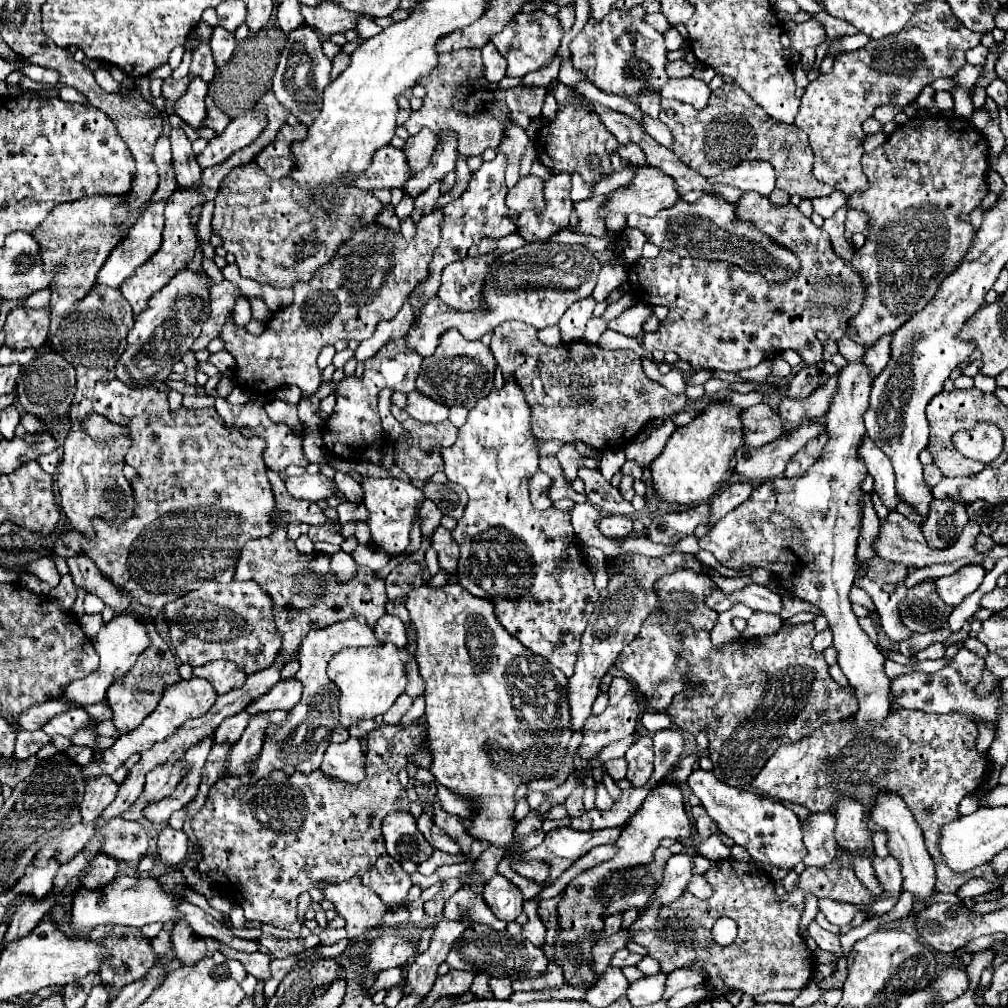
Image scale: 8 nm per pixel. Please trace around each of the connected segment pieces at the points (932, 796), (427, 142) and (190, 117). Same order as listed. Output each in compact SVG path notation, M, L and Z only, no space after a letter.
M890 711L882 723L860 727L860 731L854 727L854 715L848 715L840 721L820 725L812 735L796 743L780 745L758 773L752 787L778 799L802 803L814 813L834 813L840 797L852 797L862 803L866 829L870 833L884 831L870 817L876 795L880 791L900 795L918 821L926 849L934 859L936 891L956 893L966 881L976 877L990 883L996 881L992 865L980 865L980 869L972 869L972 873L952 873L952 869L940 861L938 849L940 825L960 817L960 801L984 783L984 775L990 769L988 757L976 749L976 739L976 723L968 721L968 717L960 717L960 713L934 715L926 711Z
M422 129L418 135L414 135L406 141L406 147L402 151L406 155L410 175L416 175L428 167L428 161L432 159L436 145L438 145L438 137L428 129Z
M196 77L192 79L186 95L182 95L174 107L176 107L176 115L186 121L194 131L202 129L204 125L204 119L206 119L206 105L204 105L204 97L206 97L206 91L208 91L208 85Z

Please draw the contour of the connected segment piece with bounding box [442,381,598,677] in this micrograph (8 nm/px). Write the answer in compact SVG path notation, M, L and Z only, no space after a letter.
M506 381L500 393L492 391L486 399L478 401L474 409L470 409L468 421L460 427L456 443L442 449L442 459L444 475L462 485L468 493L464 515L452 531L452 537L460 545L458 577L462 587L490 599L498 621L508 629L508 633L570 677L580 637L594 611L594 603L598 601L598 591L594 587L594 575L584 563L582 549L576 545L570 513L558 513L556 509L538 511L530 503L528 479L538 471L538 447L530 429L530 409L516 381Z

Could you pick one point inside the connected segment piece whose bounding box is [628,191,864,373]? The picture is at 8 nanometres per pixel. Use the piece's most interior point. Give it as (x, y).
(720, 317)

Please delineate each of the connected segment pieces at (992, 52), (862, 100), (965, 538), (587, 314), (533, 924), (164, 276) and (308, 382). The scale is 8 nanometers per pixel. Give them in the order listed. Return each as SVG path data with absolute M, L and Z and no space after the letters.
M993 47L989 50L986 58L986 65L984 65L984 73L980 75L978 83L970 89L970 97L974 95L974 89L976 89L976 87L984 87L984 89L986 89L986 87L988 87L988 85L998 77L995 71L995 64L999 57L999 53L1000 49L997 47Z
M946 1L908 5L908 9L912 9L910 27L892 33L892 37L870 41L858 51L838 55L832 71L812 81L800 99L800 111L794 123L810 137L814 177L844 193L846 199L868 187L860 167L864 155L862 141L866 137L862 133L862 123L876 107L886 103L908 105L934 79L952 77L966 63L966 51L976 47L982 39L982 33L972 33L956 21L956 15Z
M890 511L888 517L880 523L880 533L878 533L876 541L874 541L874 549L876 549L876 555L882 557L882 559L896 561L896 563L904 563L904 565L908 565L908 567L912 567L912 565L916 565L916 567L926 567L926 565L934 565L934 563L956 561L956 559L960 559L960 557L970 557L970 559L976 557L974 539L976 539L978 531L980 531L980 525L978 525L976 521L970 521L970 523L964 527L960 539L958 539L952 547L942 549L942 551L936 551L936 549L930 549L930 547L926 545L924 535L922 535L922 531L920 531L918 525L910 523L910 521L908 521L904 515L900 515L898 511Z
M586 297L582 301L576 301L560 319L560 331L562 331L562 341L564 343L574 343L580 341L586 329L588 319L592 317L596 301L592 297Z
M526 901L524 903L524 911L528 915L528 923L522 927L522 937L528 939L532 945L540 947L540 945L544 945L544 923L540 921L536 909L538 909L538 903L534 903L534 901Z
M272 91L266 93L266 95L258 101L256 109L264 109L264 111L268 109L268 131L264 131L264 133L260 135L260 139L256 139L252 145L248 145L248 147L244 147L242 151L238 151L236 155L232 155L230 161L224 161L224 163L220 163L220 165L216 165L216 167L210 167L210 169L204 169L204 173L202 173L202 187L198 187L198 193L196 193L194 189L176 189L176 193L172 193L172 197L168 197L166 213L164 213L164 215L166 215L166 225L164 225L162 245L160 245L158 253L154 253L144 265L140 265L140 267L136 269L136 273L134 273L132 277L128 277L128 279L122 283L122 287L120 287L120 293L122 293L124 299L130 303L134 315L142 313L142 311L146 309L148 299L150 299L154 293L158 293L178 271L186 269L186 265L188 265L190 259L194 257L194 251L196 251L196 235L194 235L194 229L192 229L192 223L190 223L190 211L192 211L198 203L204 203L204 201L214 199L216 193L218 193L220 181L222 181L234 167L252 161L252 157L254 157L264 145L268 145L268 141L272 141L272 137L276 137L280 125L284 125L284 119L286 119L286 115L288 115L288 109L284 109L284 107L276 101L276 97L274 97Z
M440 209L422 217L412 241L400 239L378 223L356 231L328 265L308 283L294 287L294 303L278 311L260 335L250 335L228 317L224 329L220 329L220 339L224 341L224 351L236 361L236 383L258 395L270 393L280 385L300 387L302 397L314 395L322 383L322 371L316 365L320 349L340 339L364 341L372 337L376 325L384 319L394 319L414 287L428 279L428 263L436 245L440 245L440 217L444 217Z

